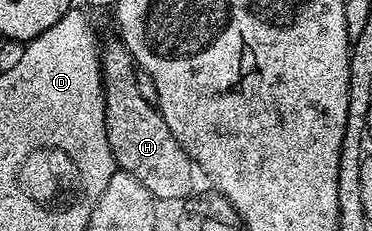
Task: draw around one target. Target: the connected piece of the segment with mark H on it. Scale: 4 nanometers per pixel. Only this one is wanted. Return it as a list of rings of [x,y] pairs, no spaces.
[[[122,41],[104,42],[101,62],[107,109],[106,127],[116,166],[136,177],[153,197],[161,200],[177,199],[180,202],[186,200],[193,193],[194,163],[173,137],[156,104],[141,91],[135,58]]]

